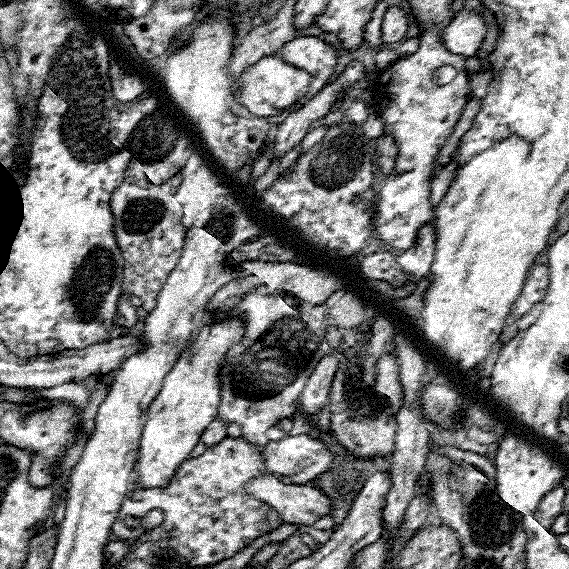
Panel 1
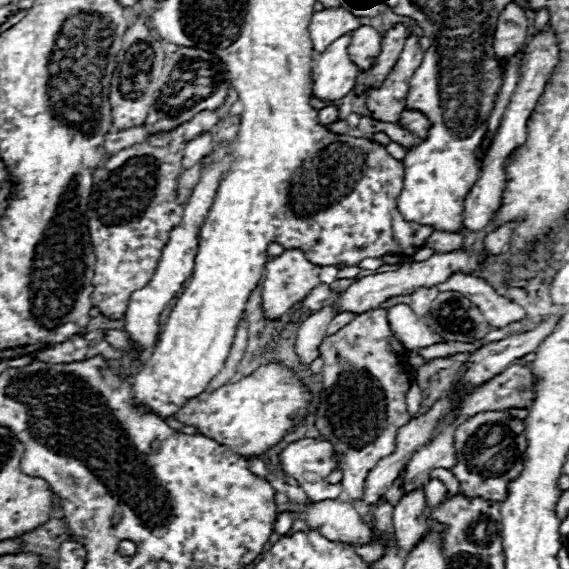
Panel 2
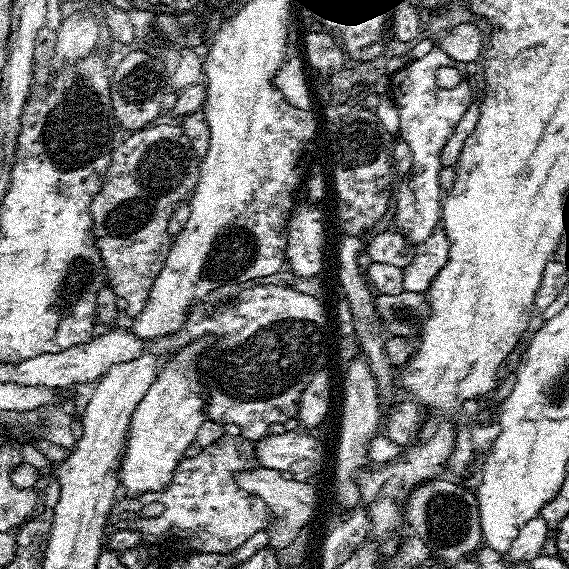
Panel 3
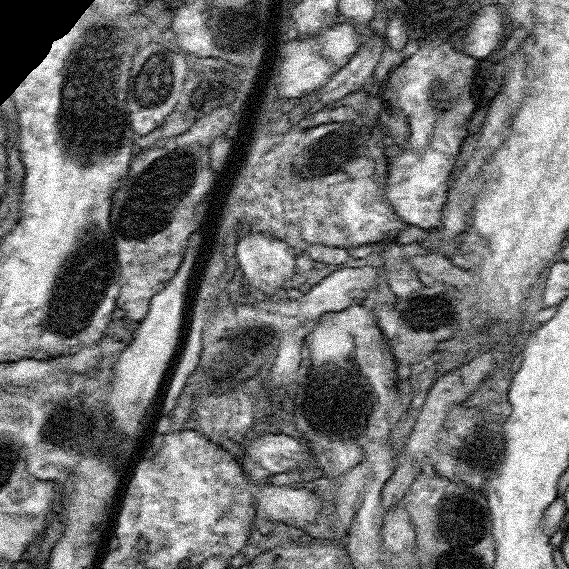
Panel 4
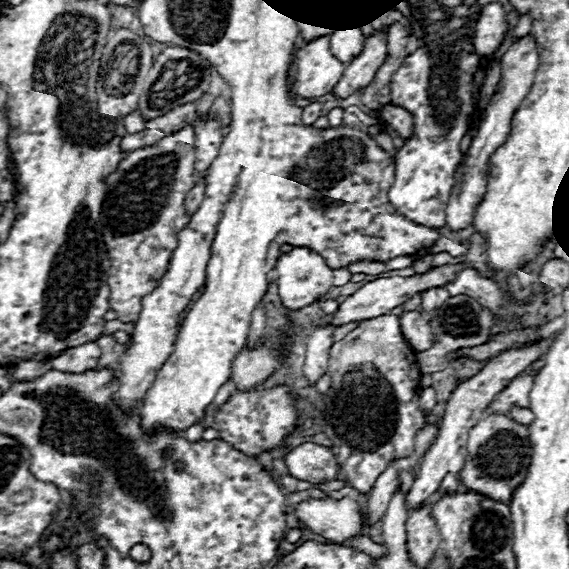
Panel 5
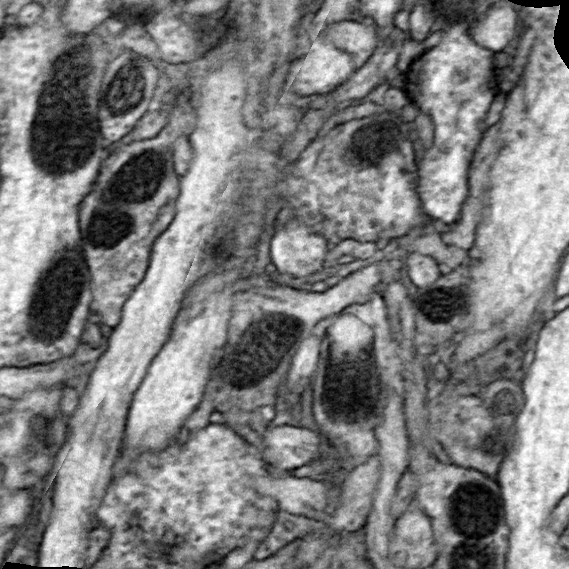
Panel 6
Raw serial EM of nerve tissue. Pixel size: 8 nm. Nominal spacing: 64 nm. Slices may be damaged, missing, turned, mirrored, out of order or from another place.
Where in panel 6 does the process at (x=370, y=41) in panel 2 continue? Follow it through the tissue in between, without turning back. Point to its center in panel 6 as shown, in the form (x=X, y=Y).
(x=358, y=41)

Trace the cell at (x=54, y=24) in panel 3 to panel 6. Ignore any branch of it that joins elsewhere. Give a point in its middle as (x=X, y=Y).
(x=30, y=15)

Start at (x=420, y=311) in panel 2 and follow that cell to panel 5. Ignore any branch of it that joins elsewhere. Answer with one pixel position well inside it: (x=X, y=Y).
(x=433, y=299)

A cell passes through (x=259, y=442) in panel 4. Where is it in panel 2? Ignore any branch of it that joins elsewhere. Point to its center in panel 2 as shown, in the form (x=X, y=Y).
(x=309, y=461)

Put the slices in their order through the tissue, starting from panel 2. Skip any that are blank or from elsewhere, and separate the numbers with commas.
2, 5, 4, 6, 1, 3

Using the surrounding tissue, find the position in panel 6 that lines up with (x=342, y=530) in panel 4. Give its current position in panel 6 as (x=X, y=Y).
(x=360, y=522)

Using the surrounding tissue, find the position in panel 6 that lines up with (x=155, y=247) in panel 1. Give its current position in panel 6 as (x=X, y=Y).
(x=121, y=261)

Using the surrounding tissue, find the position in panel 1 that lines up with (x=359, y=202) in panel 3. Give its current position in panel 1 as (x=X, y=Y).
(x=342, y=217)

